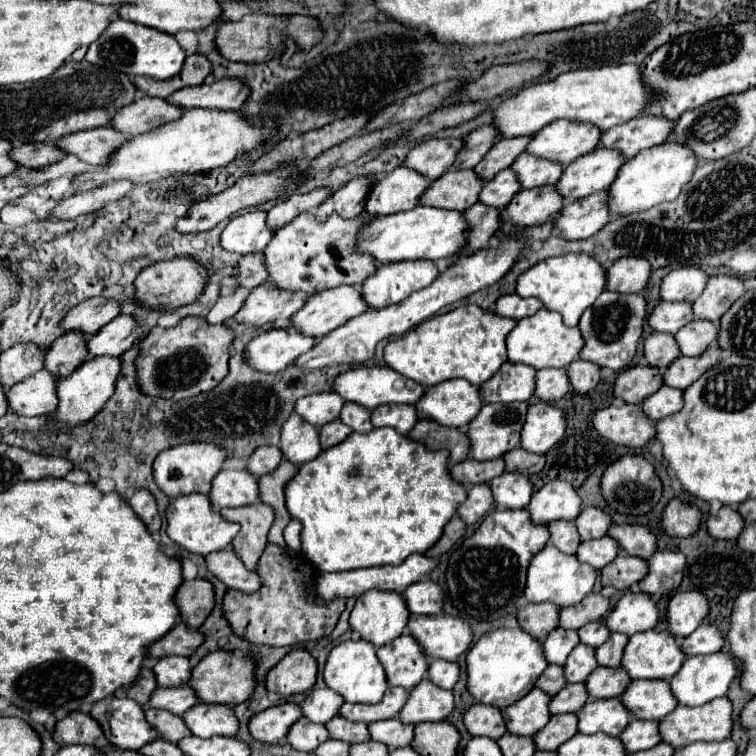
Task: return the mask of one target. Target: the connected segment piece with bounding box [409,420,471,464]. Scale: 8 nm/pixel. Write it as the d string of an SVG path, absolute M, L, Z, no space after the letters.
M419 420L415 428L409 432L409 436L417 442L423 442L429 450L449 448L453 464L463 462L471 448L471 442L465 430L441 426L435 420Z

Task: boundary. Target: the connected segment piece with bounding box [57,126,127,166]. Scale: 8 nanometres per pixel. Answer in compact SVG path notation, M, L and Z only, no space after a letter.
M107 126L95 128L95 130L83 130L63 136L57 142L57 148L61 148L65 154L73 154L79 160L99 166L103 160L107 160L107 152L115 148L115 144L123 144L127 140L125 136L119 136L117 132L111 132Z

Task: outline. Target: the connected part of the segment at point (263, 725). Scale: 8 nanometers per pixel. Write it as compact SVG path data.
M285 702L279 706L271 706L259 714L255 714L249 722L249 732L255 740L267 744L285 742L289 728L303 716L301 706L295 702Z

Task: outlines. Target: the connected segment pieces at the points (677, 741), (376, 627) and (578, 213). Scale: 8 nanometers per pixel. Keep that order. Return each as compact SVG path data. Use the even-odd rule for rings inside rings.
M727 696L703 704L703 708L687 708L679 704L661 720L661 738L675 746L687 746L699 740L723 740L733 730L733 704Z
M371 590L357 598L349 624L361 634L363 640L379 646L401 636L409 622L407 604L399 592Z
M595 192L587 198L579 198L569 202L563 208L555 228L567 240L589 238L599 232L609 222L609 192Z

